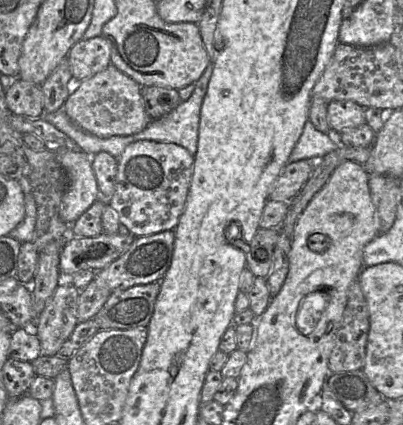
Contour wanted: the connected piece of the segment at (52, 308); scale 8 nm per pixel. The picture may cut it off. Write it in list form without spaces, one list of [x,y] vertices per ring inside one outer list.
[[[59,271],[59,285],[36,320],[40,356],[57,355],[78,323],[80,290],[71,280],[72,275],[62,275]]]

